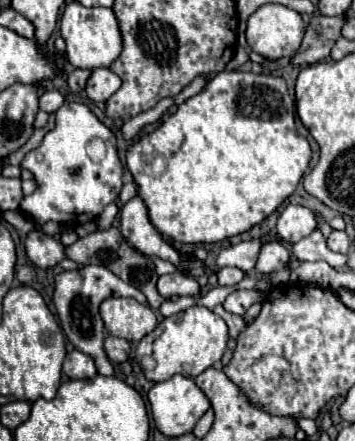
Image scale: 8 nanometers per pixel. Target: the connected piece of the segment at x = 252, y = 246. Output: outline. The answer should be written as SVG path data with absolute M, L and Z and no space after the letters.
M261 235L261 237L255 237L255 239L249 239L249 241L241 241L237 245L231 245L227 249L223 249L217 257L217 265L219 269L221 267L239 267L241 271L249 273L255 263L257 263L257 255L261 251L261 247L265 243L273 241L271 235Z

